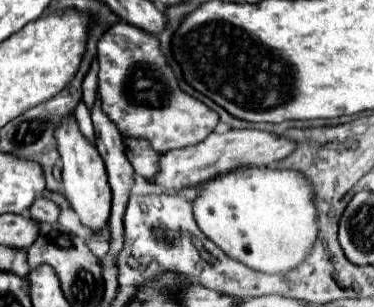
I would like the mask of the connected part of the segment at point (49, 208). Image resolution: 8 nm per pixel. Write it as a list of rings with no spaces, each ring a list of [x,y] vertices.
[[[39,198],[29,208],[29,218],[35,222],[57,222],[59,218],[59,206],[47,198]]]

